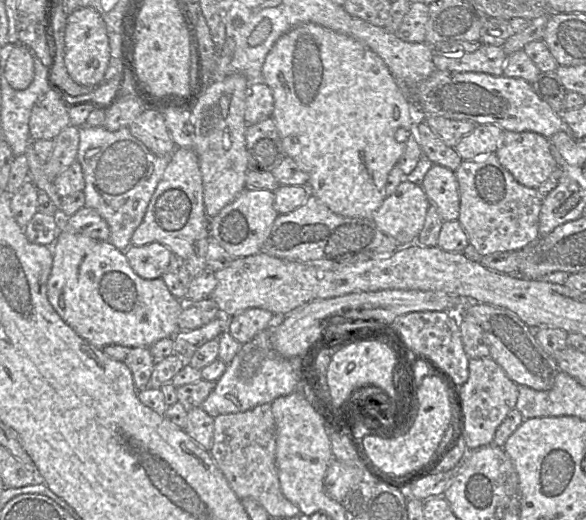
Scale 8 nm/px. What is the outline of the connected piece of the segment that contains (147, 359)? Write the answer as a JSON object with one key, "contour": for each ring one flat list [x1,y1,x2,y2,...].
{"contour":[[108,345,103,348,103,351,111,358,123,362,130,369,138,391,149,387,155,366,155,359,150,348]]}

